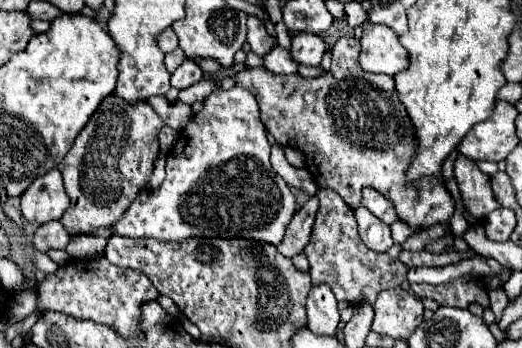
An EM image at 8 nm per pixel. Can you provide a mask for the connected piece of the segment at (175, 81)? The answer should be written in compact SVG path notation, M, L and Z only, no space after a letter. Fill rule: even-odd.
M185 60L185 62L171 74L171 86L177 88L177 90L185 90L185 88L189 88L191 84L199 82L201 76L203 76L203 70L201 70L197 64L193 64L191 60Z

